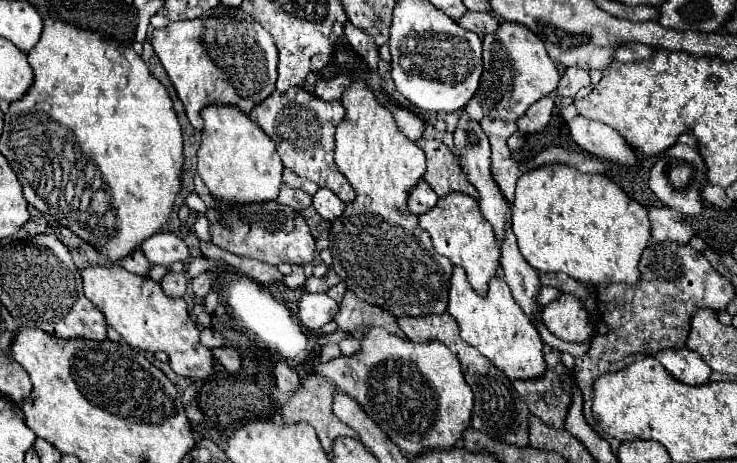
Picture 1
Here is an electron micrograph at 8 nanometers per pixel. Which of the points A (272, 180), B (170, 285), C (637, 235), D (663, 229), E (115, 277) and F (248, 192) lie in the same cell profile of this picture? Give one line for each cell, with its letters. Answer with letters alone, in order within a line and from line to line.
A F
B
C
D
E

